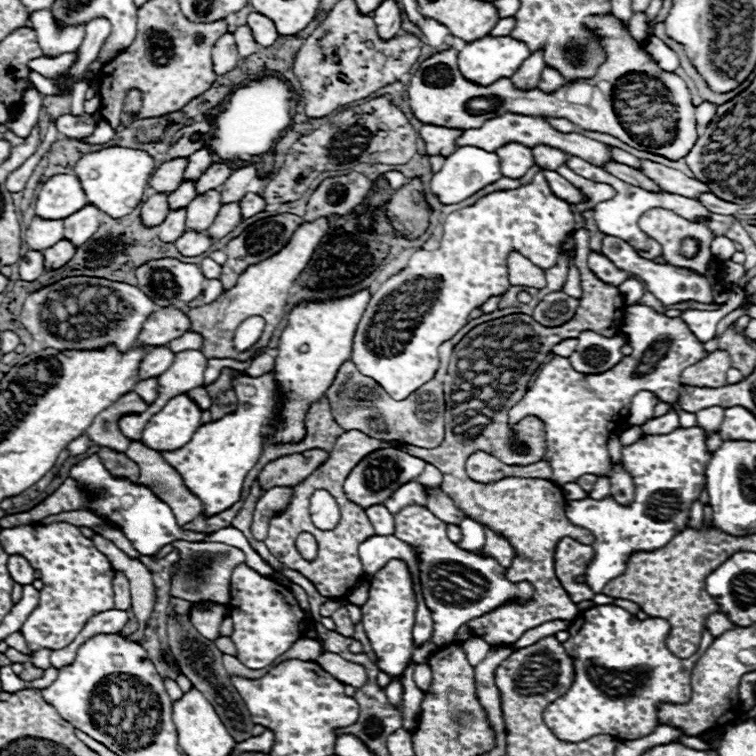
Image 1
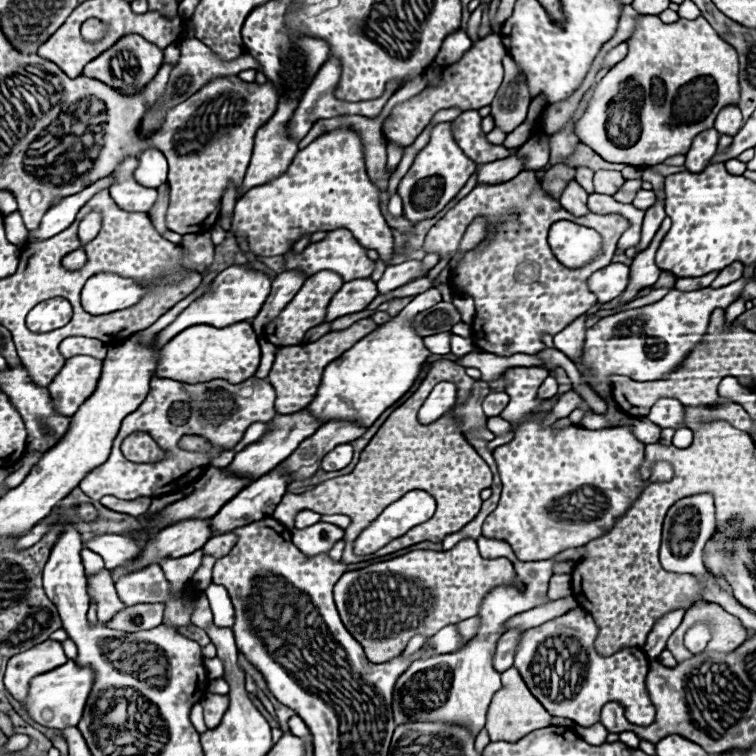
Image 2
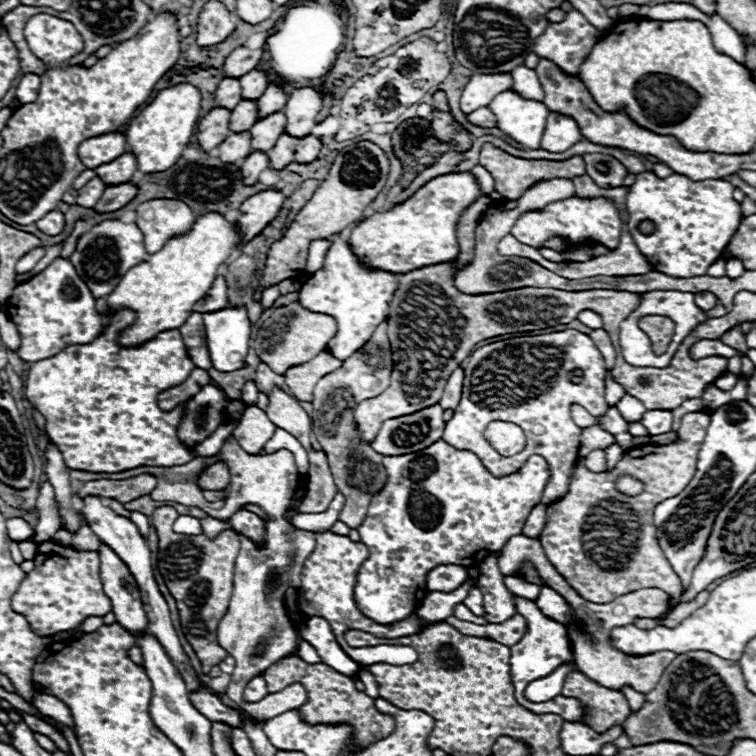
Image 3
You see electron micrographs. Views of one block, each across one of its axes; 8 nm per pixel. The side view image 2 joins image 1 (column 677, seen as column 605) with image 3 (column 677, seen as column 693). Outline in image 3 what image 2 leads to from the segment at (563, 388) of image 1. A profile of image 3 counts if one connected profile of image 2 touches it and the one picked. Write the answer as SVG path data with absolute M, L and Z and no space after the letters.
M656 290L642 296L638 308L630 314L630 320L640 320L642 316L666 316L676 324L674 338L668 350L662 354L662 368L666 368L676 354L682 340L702 322L708 320L706 312L694 304L692 292L676 292L676 290Z

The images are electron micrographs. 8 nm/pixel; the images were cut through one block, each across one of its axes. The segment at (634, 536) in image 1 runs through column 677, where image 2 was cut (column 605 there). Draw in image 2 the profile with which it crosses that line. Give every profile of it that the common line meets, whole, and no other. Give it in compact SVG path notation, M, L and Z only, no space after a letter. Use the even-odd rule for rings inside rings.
M538 366L508 368L504 372L504 390L510 394L510 402L500 416L516 424L516 430L508 444L492 452L504 488L498 508L482 526L482 534L508 542L522 562L548 560L562 550L580 548L604 536L646 486L640 476L646 444L634 436L632 424L606 430L586 430L572 424L558 432L554 432L554 424L544 424L552 408L536 410L548 402L538 398L536 390L548 374L546 368ZM572 494L574 502L570 502Z

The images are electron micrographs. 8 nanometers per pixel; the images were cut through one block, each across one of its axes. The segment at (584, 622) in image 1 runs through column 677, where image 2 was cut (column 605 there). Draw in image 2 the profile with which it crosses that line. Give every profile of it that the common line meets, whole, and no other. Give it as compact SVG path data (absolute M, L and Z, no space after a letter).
M582 608L566 612L558 620L522 632L514 654L514 666L530 692L552 716L570 718L580 726L590 726L600 720L598 712L606 702L620 702L632 724L652 724L656 708L646 690L648 656L642 648L624 648L614 656L598 656L594 648L596 636L598 624L588 612Z

